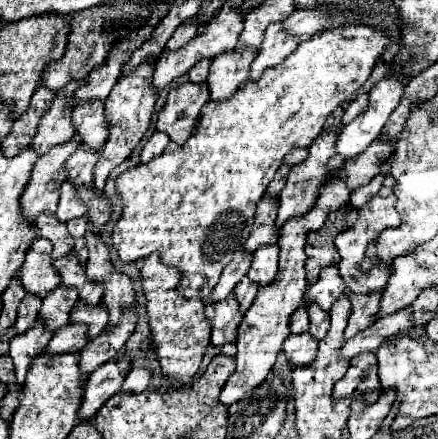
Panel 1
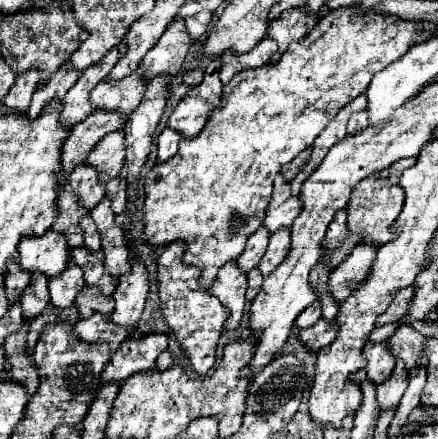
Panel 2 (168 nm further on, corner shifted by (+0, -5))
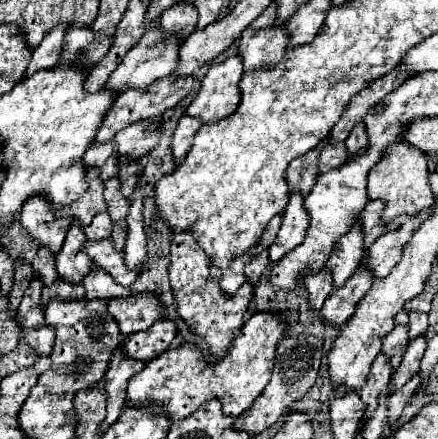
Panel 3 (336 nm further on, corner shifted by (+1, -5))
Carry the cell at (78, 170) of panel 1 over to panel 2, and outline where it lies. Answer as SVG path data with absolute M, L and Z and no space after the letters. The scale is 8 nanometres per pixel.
M122 131L108 133L98 141L98 145L90 151L86 165L94 167L98 173L106 173L110 179L118 177L124 165L124 137Z

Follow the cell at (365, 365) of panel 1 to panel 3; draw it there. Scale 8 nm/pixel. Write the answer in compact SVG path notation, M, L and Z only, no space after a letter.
M397 325L393 329L393 333L387 333L383 337L381 353L385 353L391 359L393 367L397 367L405 349L407 349L407 345L409 345L409 325Z

